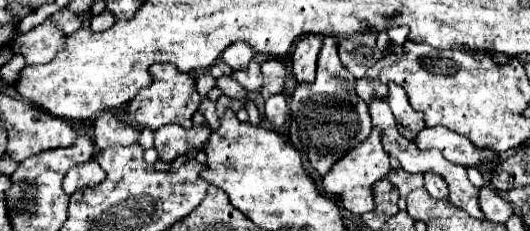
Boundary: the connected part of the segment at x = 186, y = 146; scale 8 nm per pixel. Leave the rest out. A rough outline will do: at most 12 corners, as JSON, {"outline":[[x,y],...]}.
{"outline":[[200,112],[190,130],[162,126],[154,148],[160,160],[172,162],[200,148],[210,128]]}

